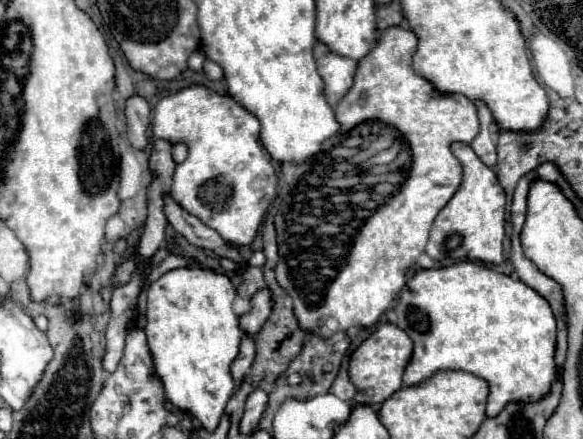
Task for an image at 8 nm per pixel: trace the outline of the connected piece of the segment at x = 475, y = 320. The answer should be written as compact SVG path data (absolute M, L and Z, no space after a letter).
M459 262L459 264L453 264L453 266L447 266L447 268L439 268L439 270L419 270L407 284L407 288L401 292L397 304L395 304L395 312L399 316L397 320L397 326L401 330L405 330L409 334L409 338L413 340L415 348L413 348L413 356L411 356L411 362L403 374L403 384L405 386L417 386L421 384L423 380L431 378L433 374L437 372L443 372L443 370L463 370L463 372L471 372L479 378L487 378L487 382L491 382L491 398L487 400L487 416L489 418L495 418L509 402L521 402L521 404L527 404L527 402L537 402L541 400L549 390L551 390L551 384L555 380L555 344L557 344L557 328L555 328L555 316L551 312L551 306L547 306L547 300L541 298L539 294L535 294L535 290L531 290L527 284L523 284L521 280L513 278L513 276L507 276L507 274L499 274L487 266L479 266L475 262Z

